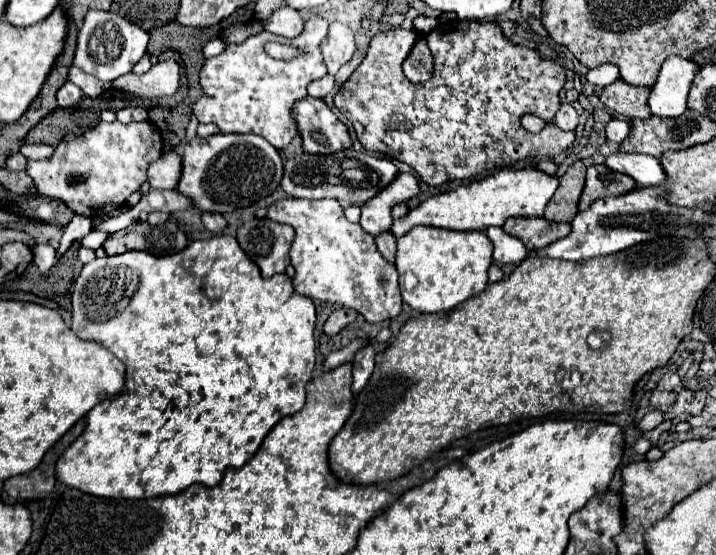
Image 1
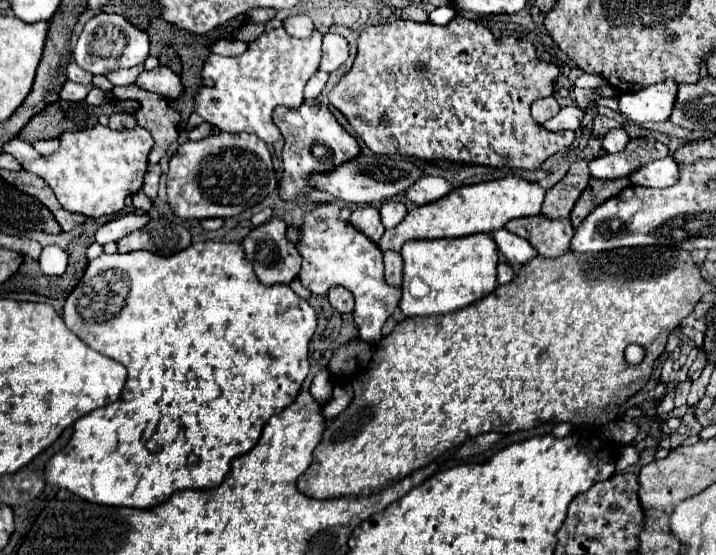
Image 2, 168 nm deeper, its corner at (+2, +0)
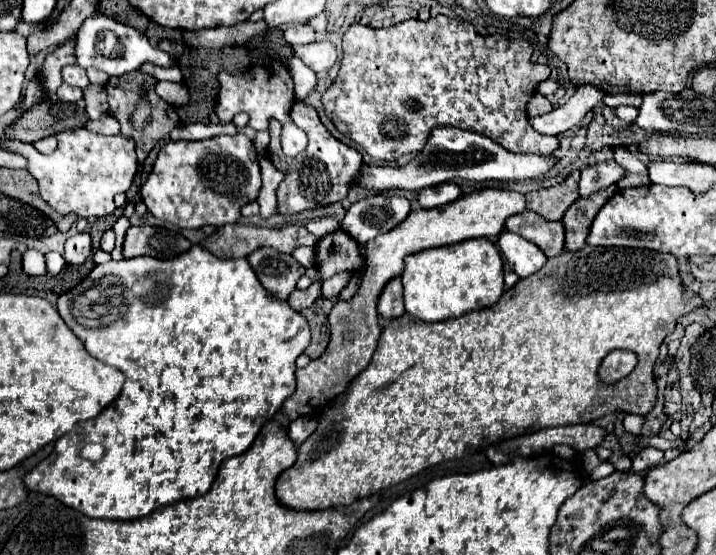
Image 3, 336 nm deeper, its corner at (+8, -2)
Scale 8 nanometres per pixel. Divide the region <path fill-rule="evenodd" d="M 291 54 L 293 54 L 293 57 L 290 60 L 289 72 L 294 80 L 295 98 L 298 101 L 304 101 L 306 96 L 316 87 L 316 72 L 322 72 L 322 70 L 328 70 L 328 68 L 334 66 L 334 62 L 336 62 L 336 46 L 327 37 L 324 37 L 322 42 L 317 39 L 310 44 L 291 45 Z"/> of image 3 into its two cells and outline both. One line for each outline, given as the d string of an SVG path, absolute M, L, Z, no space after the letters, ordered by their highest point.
M327 37L322 42L317 39L310 44L291 45L291 54L314 72L328 70L336 62L336 46Z
M292 57L290 60L289 72L294 80L295 98L297 98L298 101L304 101L306 96L316 87L316 72L308 68L308 66L305 66L305 64L296 57Z

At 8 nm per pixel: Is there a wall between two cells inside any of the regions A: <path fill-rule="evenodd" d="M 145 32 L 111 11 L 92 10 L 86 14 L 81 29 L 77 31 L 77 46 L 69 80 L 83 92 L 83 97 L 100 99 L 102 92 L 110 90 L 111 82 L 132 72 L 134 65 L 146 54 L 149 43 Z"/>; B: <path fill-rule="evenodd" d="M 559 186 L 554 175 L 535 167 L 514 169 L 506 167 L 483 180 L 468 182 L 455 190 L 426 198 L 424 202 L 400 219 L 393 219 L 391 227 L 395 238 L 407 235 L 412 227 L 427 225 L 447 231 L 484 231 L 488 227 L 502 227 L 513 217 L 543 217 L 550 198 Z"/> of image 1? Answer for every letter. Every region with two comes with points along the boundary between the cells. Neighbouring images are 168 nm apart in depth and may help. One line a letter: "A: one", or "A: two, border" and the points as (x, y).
A: two, border (73, 66), (75, 65), (102, 81), (110, 83)
B: one

